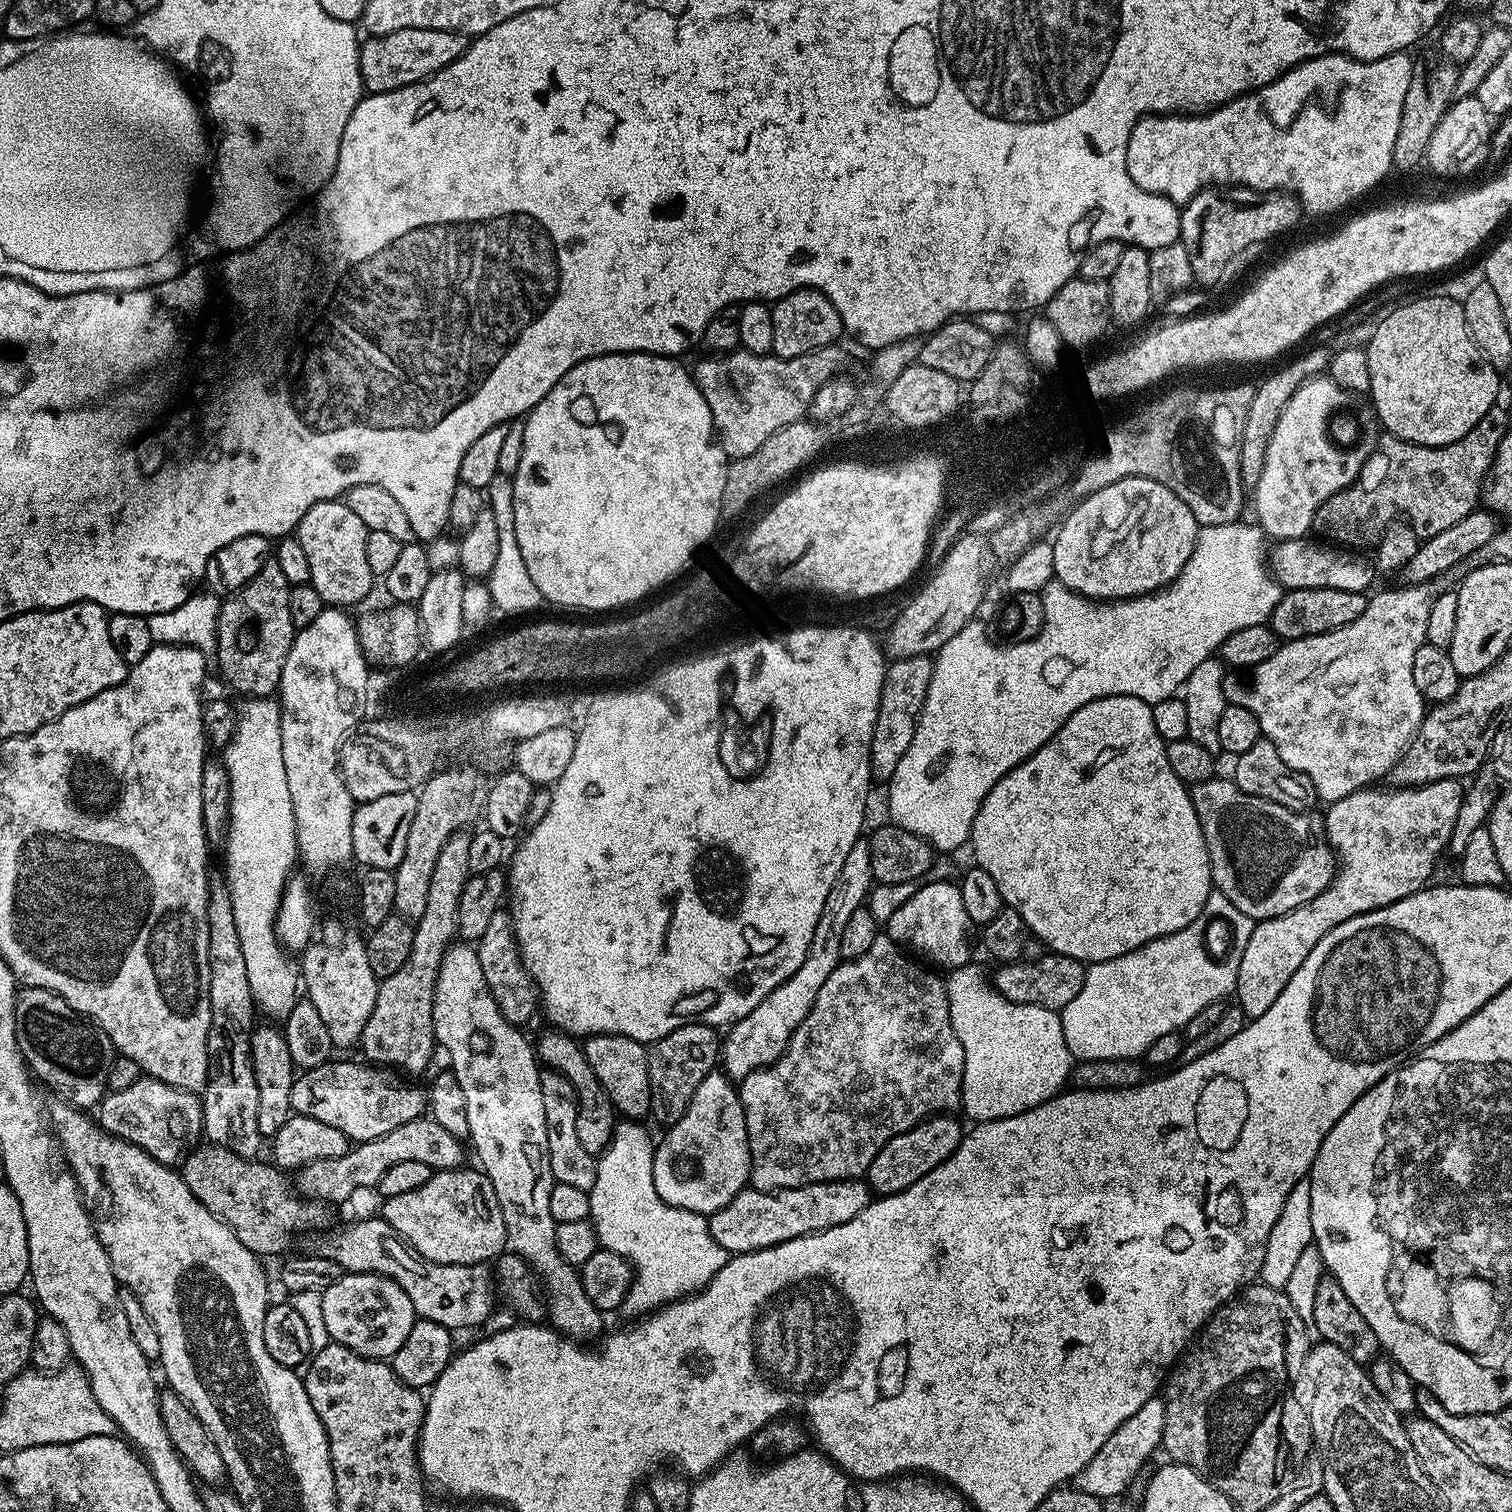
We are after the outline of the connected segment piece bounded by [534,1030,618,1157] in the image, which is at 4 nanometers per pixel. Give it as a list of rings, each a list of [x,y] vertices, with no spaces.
[[[547,1030],[535,1041],[536,1059],[545,1069],[562,1074],[574,1086],[576,1091],[576,1125],[578,1126],[578,1139],[582,1147],[591,1156],[599,1157],[606,1150],[612,1140],[612,1135],[618,1123],[616,1107],[610,1102],[606,1090],[602,1090],[602,1082],[594,1074],[590,1062],[586,1062],[581,1041],[575,1036],[569,1036],[559,1030]]]

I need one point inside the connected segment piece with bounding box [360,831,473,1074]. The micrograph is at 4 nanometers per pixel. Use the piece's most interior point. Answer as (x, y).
(400, 1032)

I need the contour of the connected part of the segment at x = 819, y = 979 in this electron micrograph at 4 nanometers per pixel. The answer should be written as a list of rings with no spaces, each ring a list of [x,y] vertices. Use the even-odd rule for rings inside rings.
[[[861,838],[854,842],[854,846],[850,846],[850,854],[846,854],[846,862],[842,862],[842,870],[838,870],[838,878],[834,878],[834,886],[830,886],[826,906],[822,906],[822,918],[818,918],[818,926],[814,926],[814,938],[810,942],[810,950],[802,962],[802,966],[798,966],[798,970],[794,970],[794,974],[790,978],[786,978],[786,982],[782,982],[777,988],[770,990],[770,994],[766,994],[766,998],[762,998],[762,1002],[758,1002],[758,1006],[754,1006],[754,1010],[750,1010],[750,1014],[746,1014],[746,1018],[737,1020],[727,1029],[728,1036],[726,1032],[722,1040],[722,1071],[729,1080],[742,1081],[751,1072],[769,1067],[779,1056],[783,1056],[786,1046],[791,1042],[798,1026],[804,1021],[806,1014],[810,1014],[810,1010],[814,1006],[814,998],[818,998],[818,990],[822,990],[826,978],[830,978],[830,974],[834,974],[834,970],[842,962],[838,950],[838,946],[842,943],[842,930],[846,927],[846,922],[850,922],[850,914],[854,914],[854,910],[861,908],[867,901],[873,885],[870,870],[870,846],[867,839]]]

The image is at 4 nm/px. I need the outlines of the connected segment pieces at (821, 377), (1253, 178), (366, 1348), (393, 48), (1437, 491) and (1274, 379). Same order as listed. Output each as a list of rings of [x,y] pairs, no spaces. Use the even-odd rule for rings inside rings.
[[[839,343],[827,344],[824,348],[789,360],[783,360],[775,354],[759,356],[753,352],[737,350],[708,358],[712,360],[698,361],[696,368],[694,367],[696,384],[702,390],[702,396],[706,398],[712,411],[714,439],[720,445],[720,449],[729,458],[749,456],[754,454],[754,450],[758,450],[758,446],[762,446],[762,442],[766,442],[766,438],[770,438],[779,428],[785,428],[795,420],[805,419],[809,415],[812,400],[821,386],[843,369],[840,367],[844,364],[844,352],[840,347]]]
[[[1395,52],[1386,58],[1377,60],[1351,60],[1348,56],[1329,54],[1316,56],[1313,60],[1303,60],[1289,72],[1283,72],[1274,82],[1253,92],[1245,92],[1236,100],[1221,104],[1203,114],[1149,114],[1138,121],[1132,128],[1132,133],[1126,146],[1126,170],[1130,178],[1142,190],[1150,194],[1158,194],[1170,198],[1170,202],[1178,205],[1188,204],[1204,188],[1213,186],[1239,186],[1252,188],[1256,192],[1279,192],[1291,194],[1300,201],[1301,209],[1305,213],[1313,212],[1316,216],[1328,216],[1339,208],[1355,202],[1359,196],[1364,196],[1375,184],[1384,180],[1387,172],[1393,171],[1392,155],[1394,154],[1394,141],[1398,139],[1398,126],[1402,126],[1402,104],[1406,102],[1406,90],[1410,90],[1410,80],[1414,60],[1408,52]]]
[[[370,1272],[343,1273],[340,1280],[332,1286],[325,1288],[322,1296],[322,1315],[325,1316],[325,1325],[329,1339],[335,1343],[354,1350],[360,1356],[369,1357],[371,1360],[387,1361],[406,1342],[406,1334],[417,1322],[414,1302],[406,1298],[406,1290],[398,1286],[385,1276],[374,1275]]]
[[[394,30],[394,34],[368,36],[362,44],[364,83],[369,93],[389,92],[429,80],[466,51],[469,37],[450,30]]]
[[[1503,406],[1494,407],[1466,438],[1445,448],[1407,444],[1394,435],[1385,435],[1380,444],[1386,462],[1384,477],[1374,486],[1355,484],[1326,498],[1314,514],[1312,532],[1325,541],[1352,550],[1371,549],[1397,517],[1403,518],[1421,541],[1442,534],[1442,530],[1454,526],[1454,522],[1462,522],[1466,514],[1477,511],[1492,459],[1496,457],[1509,422],[1507,410]]]
[[[1316,348],[1313,352],[1308,352],[1305,356],[1297,358],[1293,364],[1288,364],[1285,368],[1277,370],[1273,376],[1265,378],[1261,384],[1255,385],[1256,393],[1250,402],[1250,414],[1246,414],[1246,426],[1242,426],[1242,442],[1238,450],[1238,462],[1241,468],[1241,480],[1245,486],[1255,486],[1258,478],[1262,478],[1262,462],[1266,462],[1266,446],[1270,442],[1270,434],[1286,406],[1294,394],[1313,376],[1321,375],[1329,367],[1329,353],[1324,353],[1322,349]]]

